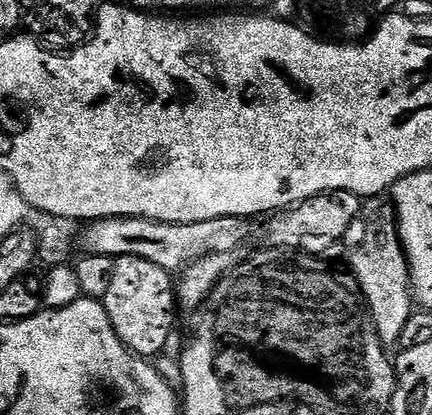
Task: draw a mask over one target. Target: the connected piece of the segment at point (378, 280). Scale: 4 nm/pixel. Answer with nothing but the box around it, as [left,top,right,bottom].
[350,197,414,345]

